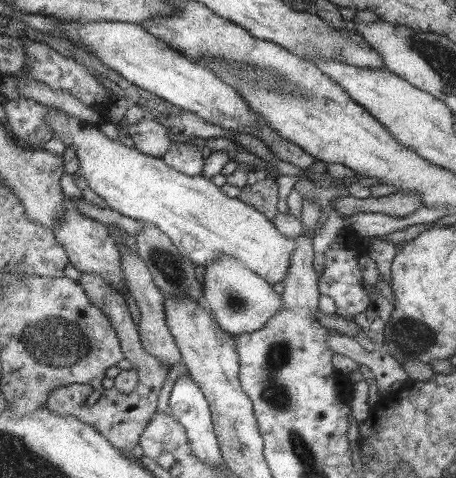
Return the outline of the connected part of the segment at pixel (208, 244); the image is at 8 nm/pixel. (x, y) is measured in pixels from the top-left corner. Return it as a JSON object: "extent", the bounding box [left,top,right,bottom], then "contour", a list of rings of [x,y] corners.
{"extent":[46,108,296,287],"contour":[[[56,108],[47,109],[46,121],[52,135],[65,147],[74,147],[78,171],[106,207],[136,221],[152,222],[177,250],[203,267],[220,254],[235,257],[246,268],[277,287],[286,279],[290,254],[296,248],[293,239],[285,239],[269,219],[256,209],[230,198],[201,175],[190,177],[158,157],[130,148],[119,140],[108,139],[96,125],[82,122]]]}

